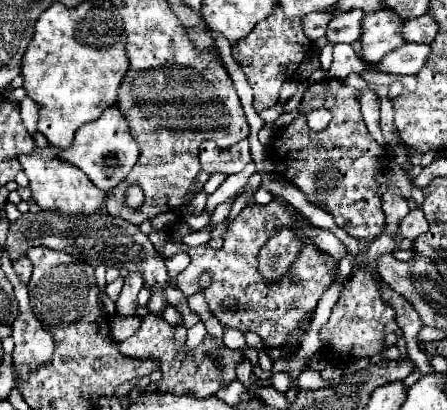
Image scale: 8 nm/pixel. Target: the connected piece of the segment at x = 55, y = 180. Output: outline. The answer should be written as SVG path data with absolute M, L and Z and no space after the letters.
M46 146L46 148L36 148L30 154L18 154L18 162L22 164L28 180L30 180L30 190L32 198L42 210L52 210L56 208L58 212L84 212L84 214L94 214L100 210L100 206L106 200L106 192L96 188L90 178L70 162L60 160L60 148Z

